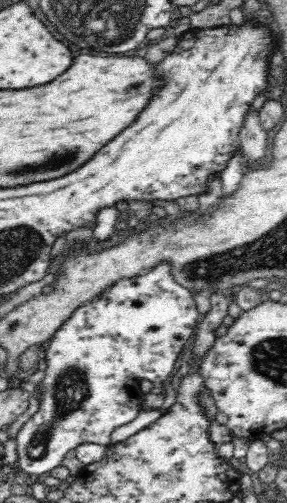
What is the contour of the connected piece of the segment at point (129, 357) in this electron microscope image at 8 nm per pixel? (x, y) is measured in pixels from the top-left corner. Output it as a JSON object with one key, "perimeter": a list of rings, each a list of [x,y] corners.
{"perimeter":[[[162,265],[154,267],[150,273],[142,273],[136,277],[122,279],[116,282],[112,287],[109,287],[104,293],[101,293],[95,300],[86,302],[83,306],[78,307],[68,320],[62,324],[58,331],[54,332],[54,335],[44,345],[44,363],[46,369],[44,370],[44,376],[36,387],[36,394],[39,399],[39,409],[24,423],[16,436],[17,439],[17,454],[18,463],[20,463],[19,470],[22,473],[41,475],[52,471],[52,469],[62,465],[62,461],[66,459],[68,451],[76,449],[79,445],[85,443],[100,443],[110,444],[110,433],[124,425],[124,423],[130,423],[133,419],[138,417],[138,412],[143,409],[143,394],[139,390],[139,382],[142,379],[148,379],[152,382],[164,382],[167,377],[171,375],[172,369],[176,367],[176,361],[180,357],[180,353],[184,353],[186,348],[184,345],[192,339],[194,335],[194,329],[196,329],[198,323],[198,317],[200,314],[196,310],[196,302],[194,301],[194,295],[187,289],[179,287],[177,283],[171,278],[170,269],[168,265]]]}

